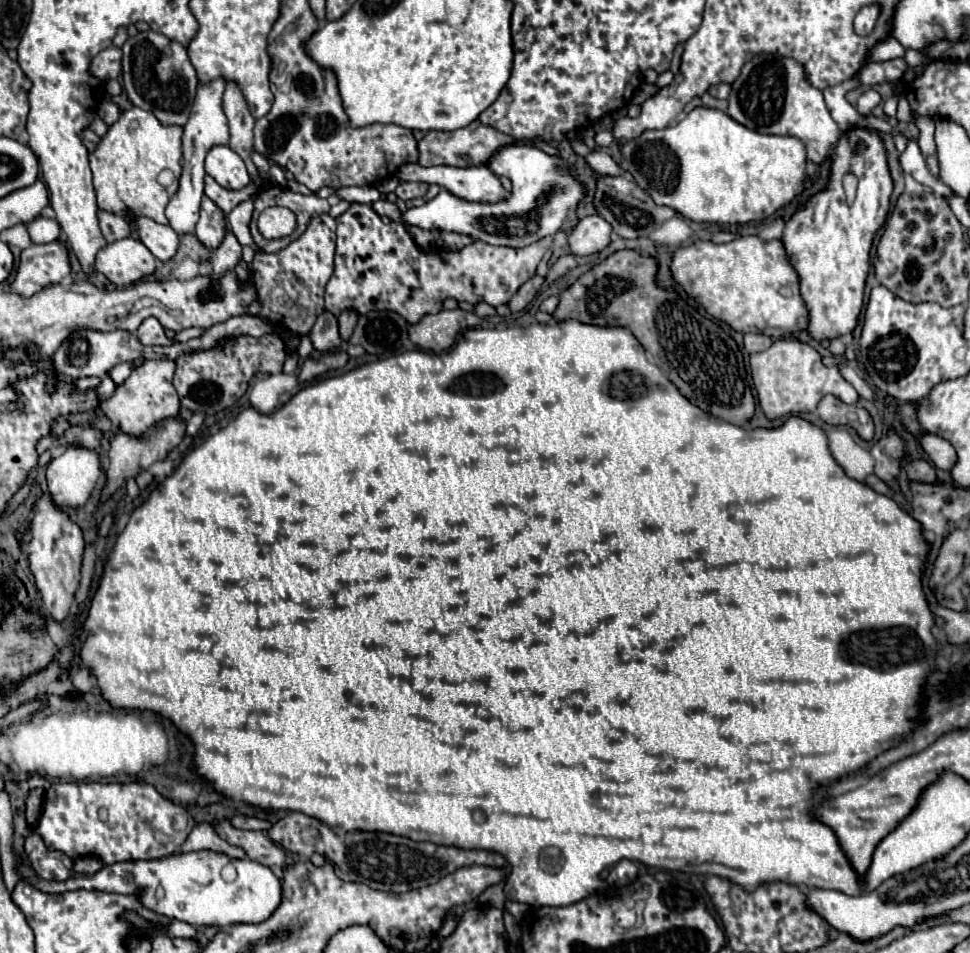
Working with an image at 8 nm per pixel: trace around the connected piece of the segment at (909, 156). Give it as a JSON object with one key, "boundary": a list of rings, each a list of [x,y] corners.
{"boundary":[[[915,141],[907,143],[907,149],[901,153],[899,161],[901,161],[901,167],[905,173],[909,173],[915,181],[931,187],[935,195],[941,195],[941,197],[951,195],[951,189],[947,185],[943,185],[943,181],[939,181],[931,175],[931,171],[927,169],[927,163],[925,163],[925,157],[921,155],[921,149]]]}

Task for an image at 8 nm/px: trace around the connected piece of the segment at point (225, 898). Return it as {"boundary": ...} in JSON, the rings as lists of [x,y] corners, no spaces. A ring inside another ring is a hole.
{"boundary":[[[197,851],[197,853],[183,853],[183,855],[169,855],[157,861],[123,861],[123,863],[113,863],[113,865],[105,865],[99,873],[95,875],[79,875],[67,881],[43,881],[29,865],[25,863],[17,863],[17,871],[21,875],[21,879],[25,879],[27,883],[35,885],[39,891],[43,893],[65,893],[65,891],[73,891],[73,889],[99,889],[99,891],[109,891],[109,893],[133,893],[139,891],[141,895],[141,903],[151,909],[151,911],[181,911],[187,913],[187,919],[197,919],[197,925],[219,925],[219,927],[227,927],[227,925],[237,925],[237,923],[263,923],[267,921],[267,917],[271,917],[271,913],[279,907],[279,901],[283,899],[283,891],[281,891],[281,881],[275,877],[275,873],[251,859],[229,859],[227,855],[221,853],[213,853],[213,851]],[[227,863],[233,863],[237,869],[237,879],[233,883],[223,881],[221,877],[221,869]]]}

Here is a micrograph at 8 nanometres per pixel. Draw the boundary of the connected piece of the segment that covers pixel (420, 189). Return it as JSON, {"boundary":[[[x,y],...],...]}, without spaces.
{"boundary":[[[403,183],[405,189],[405,199],[413,199],[417,195],[425,195],[427,193],[427,183]]]}

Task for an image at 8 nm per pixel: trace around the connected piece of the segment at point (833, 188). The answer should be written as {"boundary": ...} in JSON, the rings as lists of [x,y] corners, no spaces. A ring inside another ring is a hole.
{"boundary":[[[851,129],[845,137],[839,139],[837,147],[831,153],[831,183],[825,191],[813,195],[807,205],[797,211],[783,229],[783,245],[787,249],[789,261],[795,267],[799,281],[801,281],[801,297],[809,311],[809,335],[815,341],[829,341],[837,339],[841,335],[851,335],[859,323],[861,307],[863,307],[863,291],[865,291],[865,279],[869,273],[869,253],[873,247],[873,239],[877,231],[883,227],[887,213],[889,213],[889,201],[893,193],[893,179],[887,167],[887,155],[881,137],[875,131],[869,129]],[[855,173],[859,177],[857,197],[853,203],[847,203],[845,191],[843,191],[843,175]]]}

